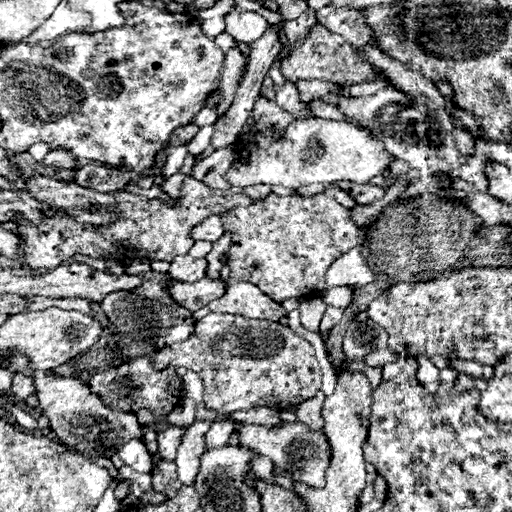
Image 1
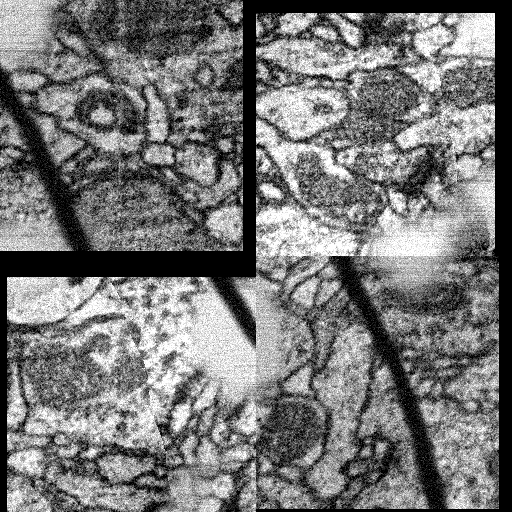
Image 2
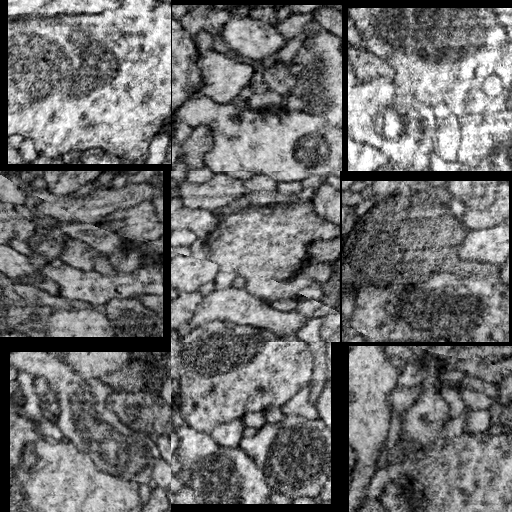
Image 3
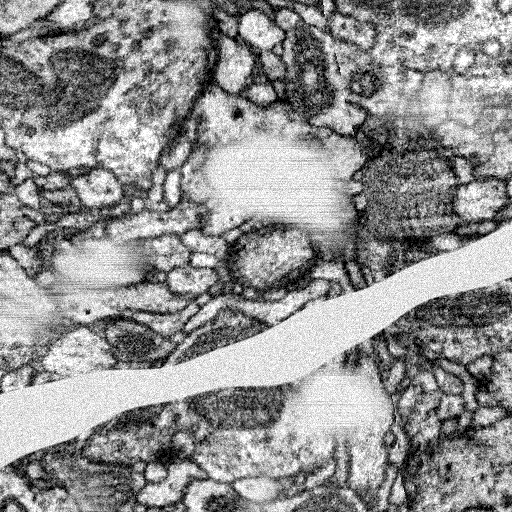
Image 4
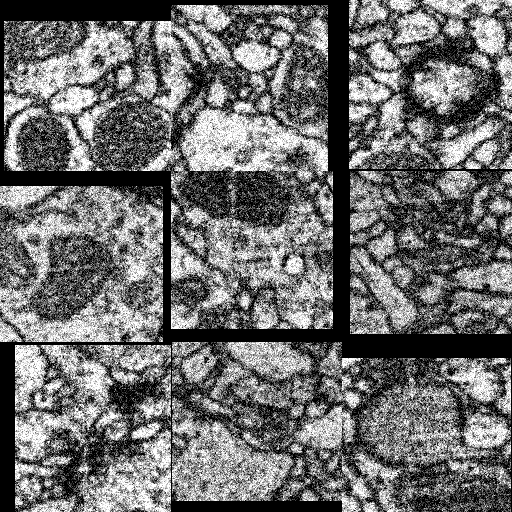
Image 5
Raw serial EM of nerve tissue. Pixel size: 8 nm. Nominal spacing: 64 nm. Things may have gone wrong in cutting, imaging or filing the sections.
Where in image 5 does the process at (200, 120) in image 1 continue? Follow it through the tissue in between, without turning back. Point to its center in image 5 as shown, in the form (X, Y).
(222, 149)

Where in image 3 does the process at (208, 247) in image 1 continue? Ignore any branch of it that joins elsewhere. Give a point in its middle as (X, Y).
(181, 237)

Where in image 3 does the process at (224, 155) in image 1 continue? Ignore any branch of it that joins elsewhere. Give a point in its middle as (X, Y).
(199, 173)

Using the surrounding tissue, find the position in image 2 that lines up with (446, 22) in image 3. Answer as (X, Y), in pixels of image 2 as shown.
(160, 15)

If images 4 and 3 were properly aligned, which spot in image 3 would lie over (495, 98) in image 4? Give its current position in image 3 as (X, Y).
(504, 142)

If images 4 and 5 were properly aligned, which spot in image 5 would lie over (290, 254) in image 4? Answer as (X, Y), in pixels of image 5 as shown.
(464, 86)

